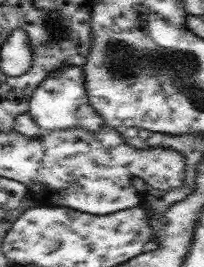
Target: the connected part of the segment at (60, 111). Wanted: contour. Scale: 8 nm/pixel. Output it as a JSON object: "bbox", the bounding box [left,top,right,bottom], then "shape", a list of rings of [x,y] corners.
{"bbox":[28,66,105,134],"shape":[[[81,66],[60,68],[49,74],[47,79],[43,79],[31,96],[28,114],[45,134],[75,126],[81,126],[90,132],[97,132],[105,124],[103,117],[89,103]]]}

